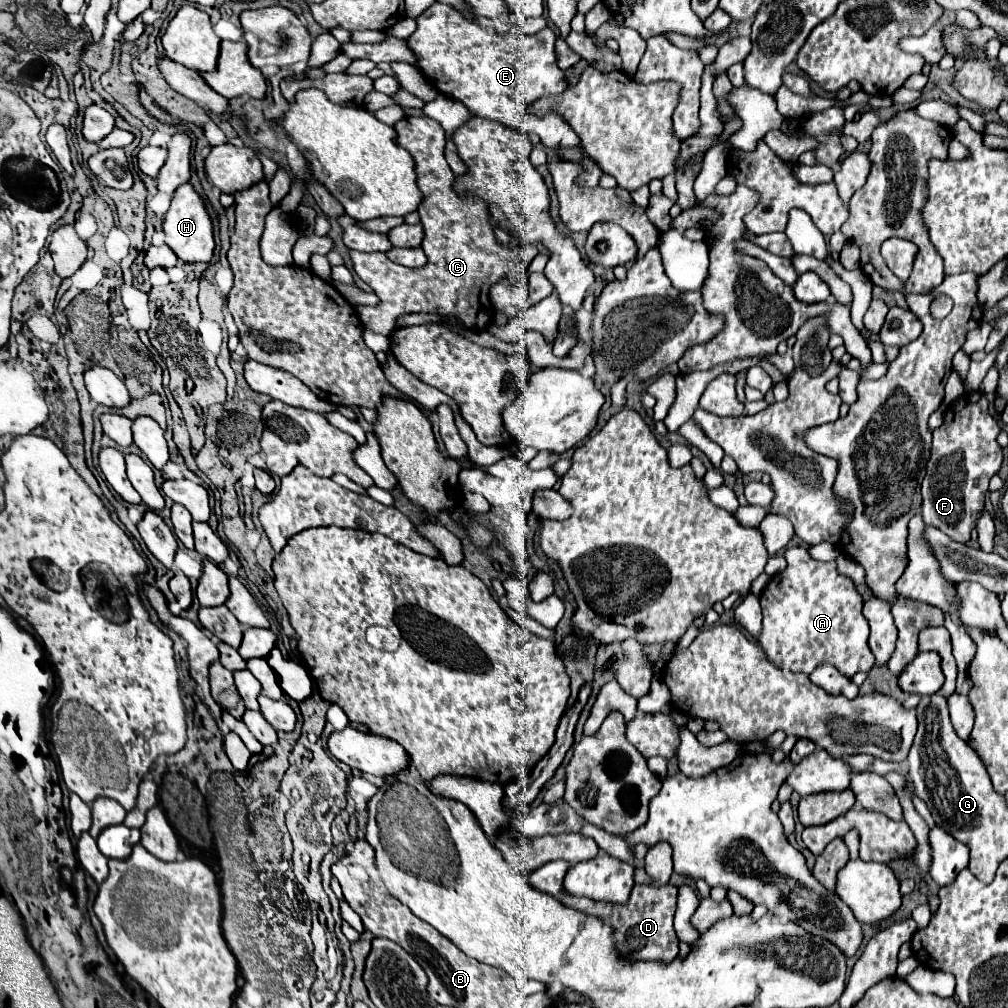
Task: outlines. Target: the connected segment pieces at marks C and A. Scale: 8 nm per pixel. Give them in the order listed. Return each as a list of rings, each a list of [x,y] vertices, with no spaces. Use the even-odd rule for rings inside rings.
[[[405,117],[401,121],[395,123],[395,131],[399,135],[399,145],[403,149],[407,149],[417,165],[417,183],[425,195],[423,203],[419,205],[419,217],[425,229],[425,237],[423,237],[423,251],[427,255],[427,265],[421,269],[409,269],[409,267],[401,267],[395,265],[393,261],[389,261],[385,257],[385,253],[361,253],[361,251],[349,251],[355,271],[357,275],[373,289],[373,293],[379,297],[379,303],[375,307],[361,307],[361,321],[365,325],[365,329],[371,329],[375,333],[381,335],[391,335],[393,329],[397,327],[397,319],[409,313],[439,313],[439,315],[453,315],[459,317],[467,329],[485,329],[491,321],[491,307],[487,305],[487,299],[483,297],[483,293],[489,293],[491,285],[497,283],[499,279],[503,279],[511,269],[515,269],[519,265],[519,257],[505,245],[499,245],[495,233],[493,233],[493,225],[489,223],[491,217],[487,217],[487,205],[483,205],[483,201],[479,201],[479,197],[467,197],[467,201],[463,201],[463,197],[459,197],[459,193],[455,193],[453,183],[455,183],[455,173],[451,171],[451,167],[447,165],[443,151],[445,151],[445,133],[439,127],[439,123],[431,121],[429,117]]]
[[[789,547],[785,551],[787,569],[771,577],[761,593],[763,631],[759,643],[767,659],[793,673],[813,673],[819,665],[829,663],[845,677],[857,671],[869,671],[875,657],[867,645],[869,625],[861,613],[863,597],[855,589],[851,577],[837,571],[837,563],[811,559],[805,547]]]

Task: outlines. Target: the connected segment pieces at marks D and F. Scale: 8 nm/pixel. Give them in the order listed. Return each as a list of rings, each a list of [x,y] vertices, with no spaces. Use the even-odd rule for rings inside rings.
[[[635,885],[631,897],[623,905],[611,905],[605,901],[591,901],[585,897],[571,897],[567,891],[561,895],[561,903],[583,911],[587,915],[601,917],[609,925],[613,925],[617,951],[631,961],[673,961],[679,953],[679,939],[673,931],[673,913],[677,903],[677,887],[663,885],[663,887],[649,887],[649,885]]]
[[[981,391],[965,393],[953,401],[945,411],[943,425],[933,431],[931,457],[921,483],[923,521],[959,543],[967,543],[971,539],[975,521],[985,507],[989,479],[1001,469],[1003,451],[997,443],[999,433],[1001,427],[991,417],[989,401]]]

